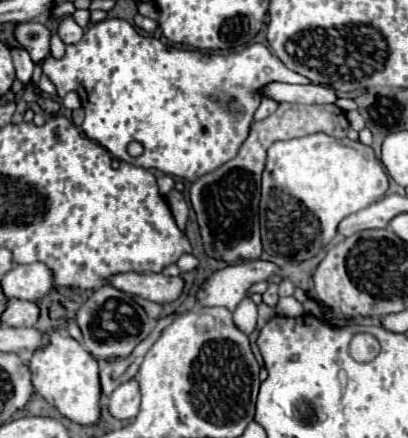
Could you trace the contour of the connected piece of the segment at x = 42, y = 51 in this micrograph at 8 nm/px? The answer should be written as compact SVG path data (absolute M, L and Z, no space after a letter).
M22 23L16 25L16 39L18 45L24 47L32 61L44 61L50 55L50 31L42 23Z

